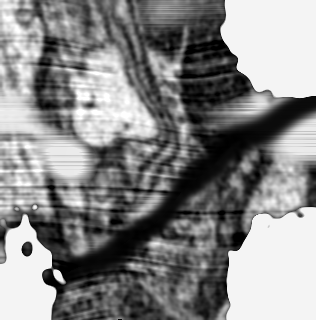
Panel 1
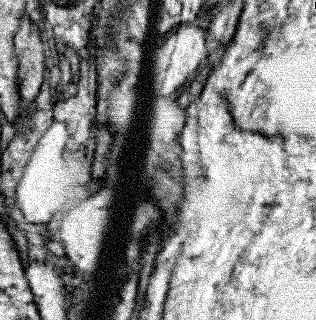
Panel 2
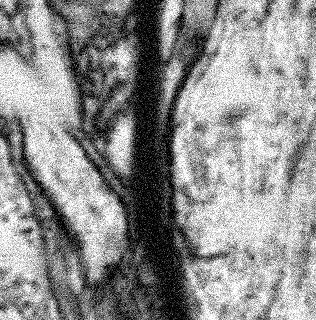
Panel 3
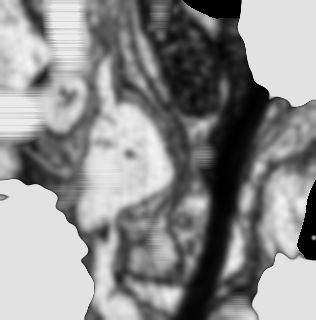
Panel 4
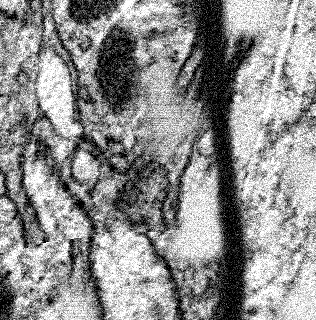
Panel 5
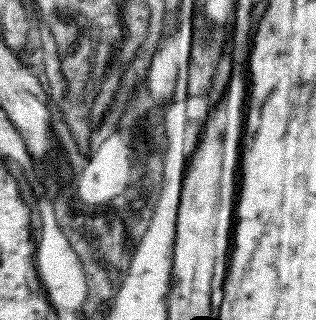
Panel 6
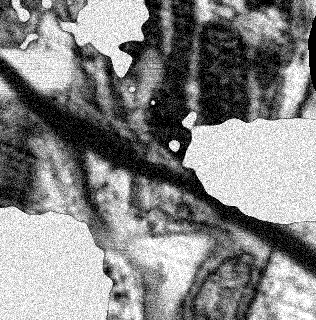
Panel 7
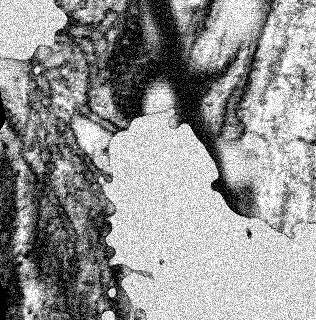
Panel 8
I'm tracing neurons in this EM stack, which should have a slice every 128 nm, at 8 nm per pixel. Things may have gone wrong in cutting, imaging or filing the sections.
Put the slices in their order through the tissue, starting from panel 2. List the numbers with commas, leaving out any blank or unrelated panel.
2, 6, 3, 5, 8, 1, 4, 7

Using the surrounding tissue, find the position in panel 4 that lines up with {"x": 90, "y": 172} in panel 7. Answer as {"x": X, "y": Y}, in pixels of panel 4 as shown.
{"x": 78, "y": 189}

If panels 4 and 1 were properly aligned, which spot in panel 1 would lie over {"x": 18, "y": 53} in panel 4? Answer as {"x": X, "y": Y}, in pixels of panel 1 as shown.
{"x": 1, "y": 36}

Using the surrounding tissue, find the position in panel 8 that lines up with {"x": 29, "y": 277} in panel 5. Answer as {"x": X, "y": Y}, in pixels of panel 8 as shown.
{"x": 26, "y": 267}

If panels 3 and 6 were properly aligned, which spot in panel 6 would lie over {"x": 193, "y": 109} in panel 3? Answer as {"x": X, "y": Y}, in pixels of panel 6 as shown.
{"x": 273, "y": 106}

